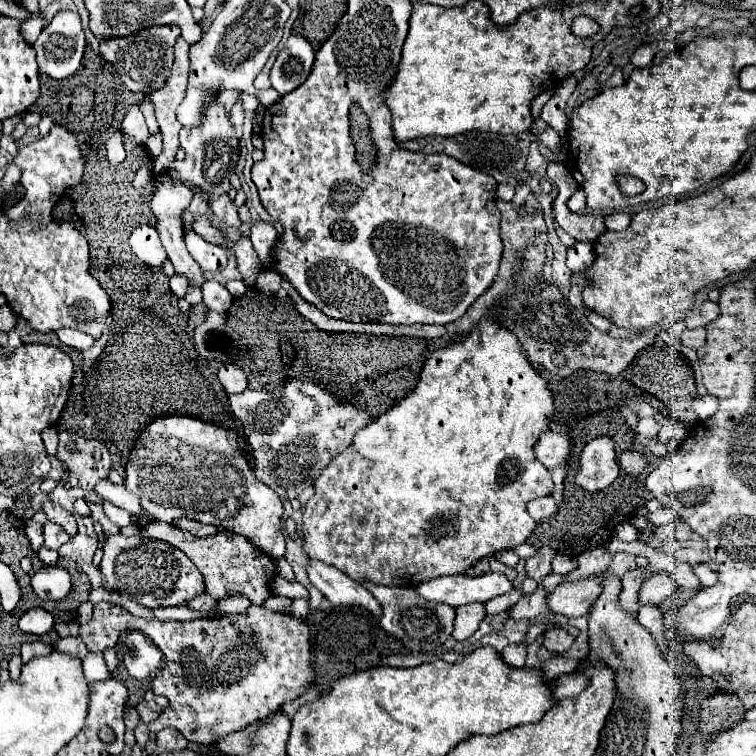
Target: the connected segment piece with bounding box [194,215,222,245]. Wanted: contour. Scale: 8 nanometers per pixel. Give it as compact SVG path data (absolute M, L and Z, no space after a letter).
M196 217L196 221L194 221L194 231L202 237L202 239L206 239L206 241L210 241L210 243L216 243L216 245L220 245L222 243L222 237L220 237L220 233L218 233L218 229L214 227L214 225L210 225L210 221L206 219L206 217Z

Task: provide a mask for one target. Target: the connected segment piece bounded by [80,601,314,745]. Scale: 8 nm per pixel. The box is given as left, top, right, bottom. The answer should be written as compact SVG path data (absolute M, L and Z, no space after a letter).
M102 601L94 605L92 619L80 627L80 637L88 651L102 651L106 647L116 647L120 629L142 631L166 657L166 665L152 679L152 691L156 695L166 695L170 699L170 707L164 711L166 717L148 723L148 731L158 733L164 727L176 727L188 741L198 745L214 743L230 733L244 729L260 717L266 717L268 713L280 709L286 701L298 697L314 679L314 671L310 667L310 629L306 623L294 615L274 613L264 607L252 605L246 613L226 615L220 619L148 621L144 617L134 617L120 605L112 607L112 603Z

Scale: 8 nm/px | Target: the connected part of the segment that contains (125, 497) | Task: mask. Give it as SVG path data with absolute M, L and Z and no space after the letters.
M104 479L96 485L94 491L102 501L108 501L120 509L126 509L132 515L140 515L144 511L140 505L140 499L134 493L130 493L124 485L112 485L108 479Z

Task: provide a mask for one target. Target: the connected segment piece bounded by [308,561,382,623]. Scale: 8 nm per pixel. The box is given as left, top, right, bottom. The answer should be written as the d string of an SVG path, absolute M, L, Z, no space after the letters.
M308 561L310 583L336 607L354 605L372 613L374 621L382 619L382 605L372 597L372 593L360 583L352 581L346 573L332 565L322 565L322 561Z

